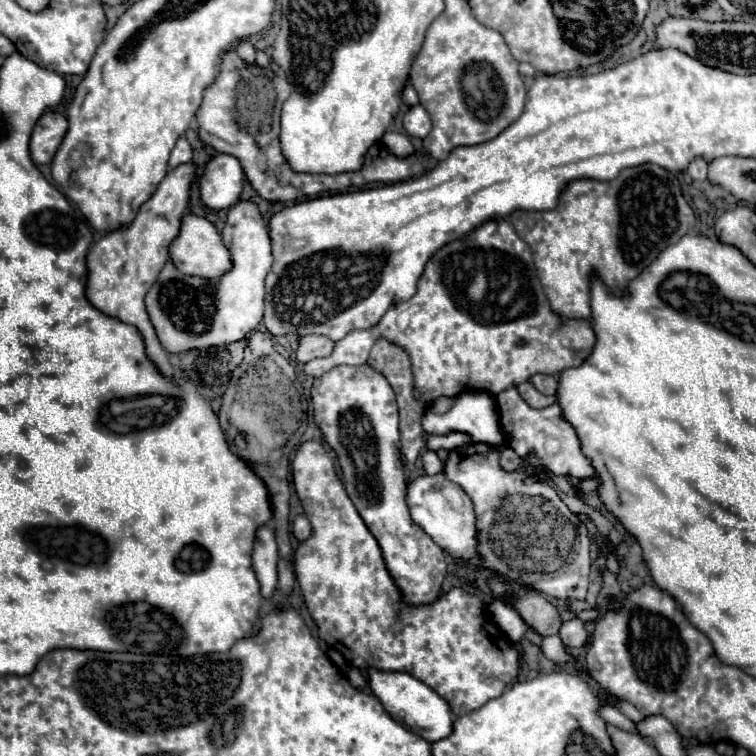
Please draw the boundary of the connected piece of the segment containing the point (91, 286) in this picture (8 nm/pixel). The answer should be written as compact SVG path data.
M192 163L180 165L160 181L156 193L140 207L134 223L128 229L118 229L114 233L104 235L94 247L88 251L86 267L88 267L88 281L86 281L86 297L88 301L108 317L116 317L122 323L134 325L144 343L146 355L156 365L156 369L170 381L176 381L174 369L170 365L168 353L162 349L156 331L148 319L148 311L144 307L144 295L150 291L152 283L158 279L160 269L168 259L168 245L178 235L180 219L188 205L188 187L194 177Z

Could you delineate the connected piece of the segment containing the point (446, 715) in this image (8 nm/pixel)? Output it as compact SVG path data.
M368 667L366 679L368 679L368 687L380 699L388 715L392 715L392 719L396 719L400 725L418 733L422 739L434 743L452 733L450 705L436 691L432 691L428 685L424 685L416 677L408 673L400 673L400 671L376 671L376 667Z

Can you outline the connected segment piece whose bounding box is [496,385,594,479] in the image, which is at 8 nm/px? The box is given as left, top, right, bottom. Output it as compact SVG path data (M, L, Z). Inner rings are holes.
M512 385L496 395L496 405L500 413L500 423L504 429L506 443L522 457L536 453L536 457L542 461L542 465L556 475L570 475L570 477L594 477L594 469L590 467L590 461L582 455L578 437L568 421L562 419L560 407L554 403L546 409L534 409L524 399L520 399L518 387Z

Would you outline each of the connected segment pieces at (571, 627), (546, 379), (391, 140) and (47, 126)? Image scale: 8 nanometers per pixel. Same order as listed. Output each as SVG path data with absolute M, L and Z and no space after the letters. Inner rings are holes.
M570 619L570 621L562 623L562 627L560 627L560 639L564 641L566 647L578 649L578 647L586 645L588 631L586 631L586 627L584 627L584 623L580 619Z
M532 375L530 383L532 383L538 391L546 391L546 393L548 393L548 391L554 393L554 391L556 391L556 385L558 385L558 381L556 381L554 375Z
M386 133L384 135L384 145L388 147L388 151L392 151L392 155L412 155L414 153L414 145L410 141L408 135L400 135L400 133Z
M54 111L44 113L32 131L32 139L30 139L32 161L50 163L66 129L68 129L68 121L64 115L54 113Z

